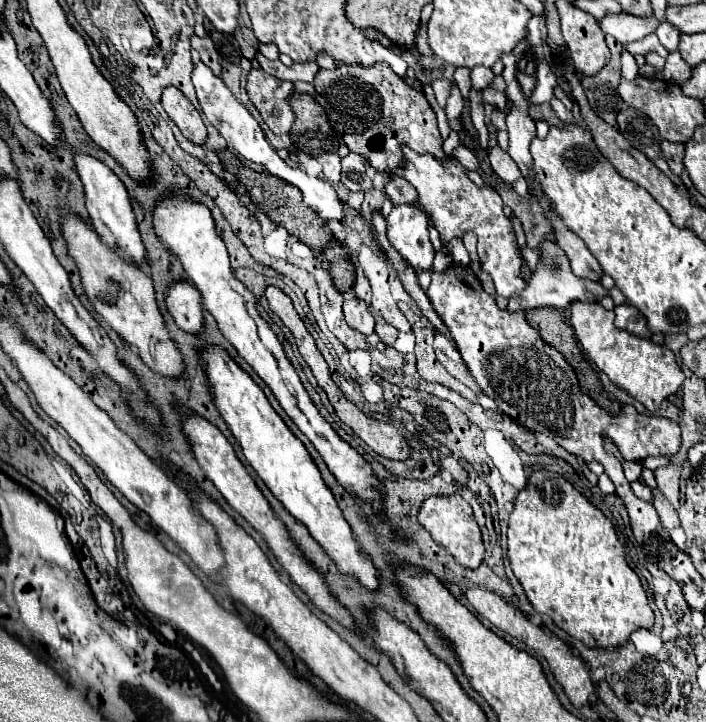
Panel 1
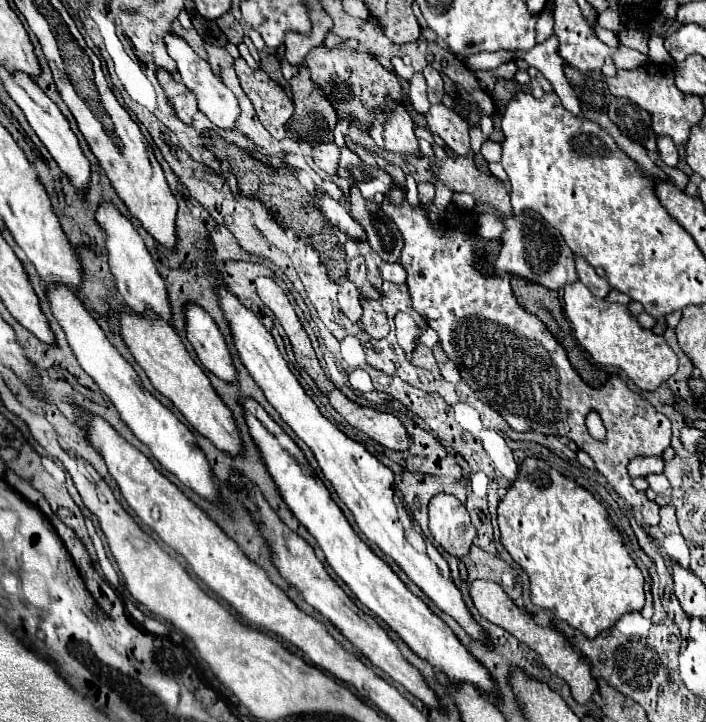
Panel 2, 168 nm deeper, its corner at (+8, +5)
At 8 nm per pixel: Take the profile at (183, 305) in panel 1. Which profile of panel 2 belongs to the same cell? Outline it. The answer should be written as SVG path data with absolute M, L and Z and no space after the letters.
M188 304L186 322L188 322L188 340L192 342L198 360L214 376L222 378L228 384L236 384L238 382L236 366L232 364L232 356L228 352L224 336L218 330L216 322L210 318L210 314L196 304Z

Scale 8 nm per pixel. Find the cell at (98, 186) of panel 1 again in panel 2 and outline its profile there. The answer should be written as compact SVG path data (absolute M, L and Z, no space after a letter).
M104 202L96 210L96 222L102 226L102 230L106 234L110 270L116 278L118 292L122 294L126 306L138 316L146 316L146 312L150 310L158 318L162 318L164 322L172 324L172 308L170 308L170 302L168 302L166 282L164 282L164 278L160 278L160 272L156 270L156 264L152 262L152 256L146 250L142 238L134 230L134 226L114 208L112 202Z

